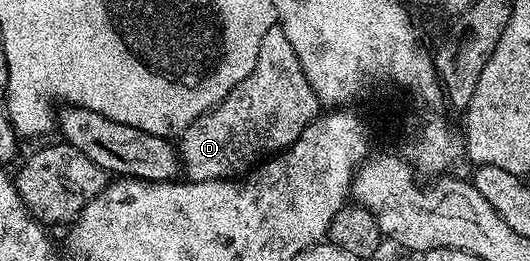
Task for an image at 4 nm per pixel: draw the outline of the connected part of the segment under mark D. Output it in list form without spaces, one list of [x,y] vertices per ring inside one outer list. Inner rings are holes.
[[[274,26],[263,34],[255,70],[227,94],[222,104],[180,133],[179,155],[184,175],[193,182],[244,177],[266,158],[295,143],[318,115],[317,95],[303,74],[303,66],[299,66],[295,49],[287,40],[287,34]]]

